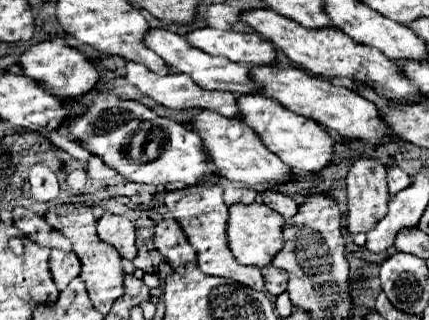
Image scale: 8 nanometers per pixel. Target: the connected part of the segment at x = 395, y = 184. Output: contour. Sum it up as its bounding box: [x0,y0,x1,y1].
[387,165,411,195]

